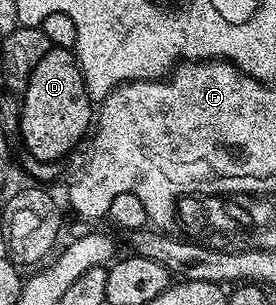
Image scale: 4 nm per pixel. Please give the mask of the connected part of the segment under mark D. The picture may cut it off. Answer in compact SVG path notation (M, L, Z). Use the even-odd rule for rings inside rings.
M50 49L33 68L30 78L24 83L24 89L26 95L22 98L22 119L18 126L22 129L25 153L37 162L54 164L82 137L85 139L92 126L92 95L86 90L86 81L75 51Z

